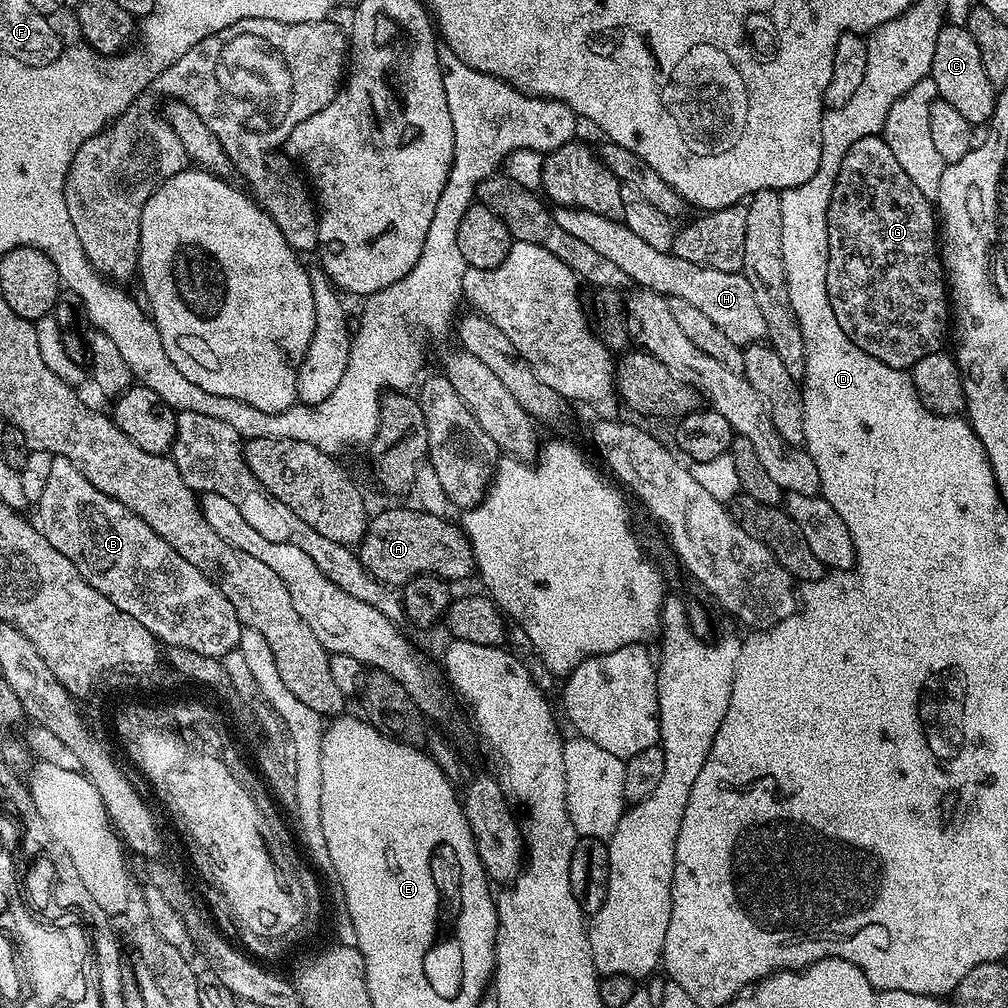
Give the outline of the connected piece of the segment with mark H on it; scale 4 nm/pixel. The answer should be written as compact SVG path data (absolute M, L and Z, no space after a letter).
M581 208L553 209L553 216L558 226L574 238L581 239L602 258L614 262L614 266L622 266L626 270L629 281L641 289L657 292L660 296L673 296L690 302L690 306L698 306L730 342L741 346L759 344L768 335L766 322L762 319L762 309L754 299L754 290L744 277L743 271L727 272L726 270L710 270L710 266L694 266L694 262L686 262L686 258L678 258L671 252L654 250L654 246L642 242L634 230L630 230L620 220L608 219L604 215Z

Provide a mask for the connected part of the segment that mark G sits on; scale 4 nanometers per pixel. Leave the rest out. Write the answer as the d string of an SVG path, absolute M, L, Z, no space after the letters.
M883 135L858 138L858 142L854 142L854 146L850 146L850 150L846 150L846 154L840 157L838 178L834 182L834 194L830 194L830 206L826 213L824 290L832 307L832 316L838 322L840 330L848 335L854 346L878 358L878 362L886 366L910 370L918 361L926 358L926 354L934 354L945 347L944 335L947 332L949 335L950 332L950 292L946 287L946 268L938 251L938 216L934 211L933 201L928 200L926 194L922 194L922 190L914 186L914 182L910 182L906 170L902 170L902 165L899 164L898 158L894 158L890 146L886 146Z

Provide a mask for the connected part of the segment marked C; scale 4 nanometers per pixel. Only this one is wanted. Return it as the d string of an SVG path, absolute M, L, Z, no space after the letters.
M951 24L941 28L934 50L930 80L935 95L954 106L968 124L988 124L996 110L996 101L992 83L990 78L986 78L986 70L982 66L982 54L978 54L978 42L969 34L967 27Z

